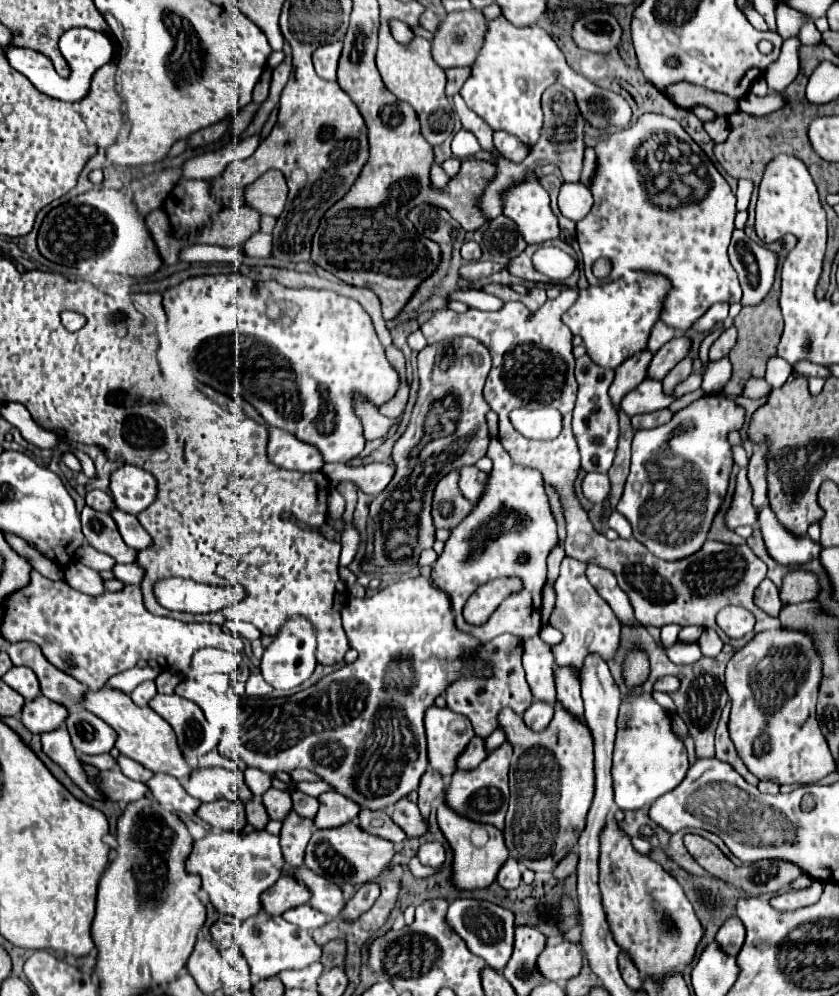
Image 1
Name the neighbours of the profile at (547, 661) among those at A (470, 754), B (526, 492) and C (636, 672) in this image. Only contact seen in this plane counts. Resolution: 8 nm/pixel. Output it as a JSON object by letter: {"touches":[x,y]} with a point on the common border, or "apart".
{"A":"apart","B":{"touches":[530,637]},"C":"apart"}

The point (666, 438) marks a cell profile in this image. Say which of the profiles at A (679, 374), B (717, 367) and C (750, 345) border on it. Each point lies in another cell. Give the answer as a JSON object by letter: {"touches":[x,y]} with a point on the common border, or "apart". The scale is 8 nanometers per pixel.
{"A":"apart","B":{"touches":[713,394]},"C":{"touches":[727,395]}}

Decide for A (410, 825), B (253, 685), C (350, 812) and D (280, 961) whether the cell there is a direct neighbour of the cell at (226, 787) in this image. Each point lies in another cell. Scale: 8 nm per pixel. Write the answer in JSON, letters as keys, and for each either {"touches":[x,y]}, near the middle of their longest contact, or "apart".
{"A":"apart","B":"apart","C":"apart","D":"apart"}

